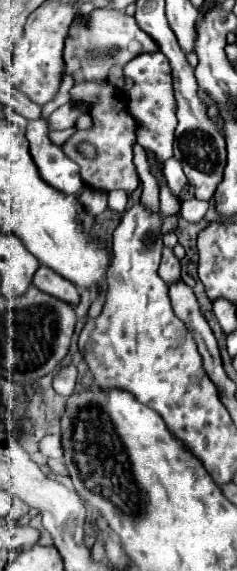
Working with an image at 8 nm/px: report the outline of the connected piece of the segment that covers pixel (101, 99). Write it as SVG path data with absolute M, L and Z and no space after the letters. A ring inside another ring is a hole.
M96 79L96 81L82 81L76 87L72 87L70 99L76 101L76 103L90 103L90 111L88 113L90 113L90 117L96 123L90 129L86 129L86 131L76 131L62 145L62 151L66 153L68 159L72 159L80 167L80 177L82 177L82 181L88 187L104 191L104 193L110 193L114 189L124 189L128 195L132 195L138 189L138 185L140 185L140 177L138 177L136 165L132 161L132 157L134 157L132 147L136 143L138 121L130 115L126 103L124 103L124 93L120 93L108 81ZM80 141L90 141L90 143L96 145L96 149L98 149L96 159L84 159L82 155L76 153L76 145Z

